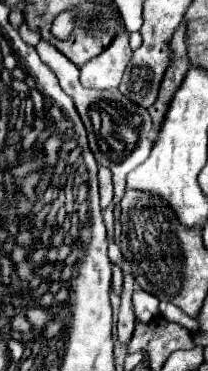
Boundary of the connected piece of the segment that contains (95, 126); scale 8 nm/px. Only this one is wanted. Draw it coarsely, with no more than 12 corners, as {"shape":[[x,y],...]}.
{"shape":[[46,39],[56,73],[86,125],[90,149],[112,171],[114,203],[152,149],[146,109],[118,89],[86,89]]}

